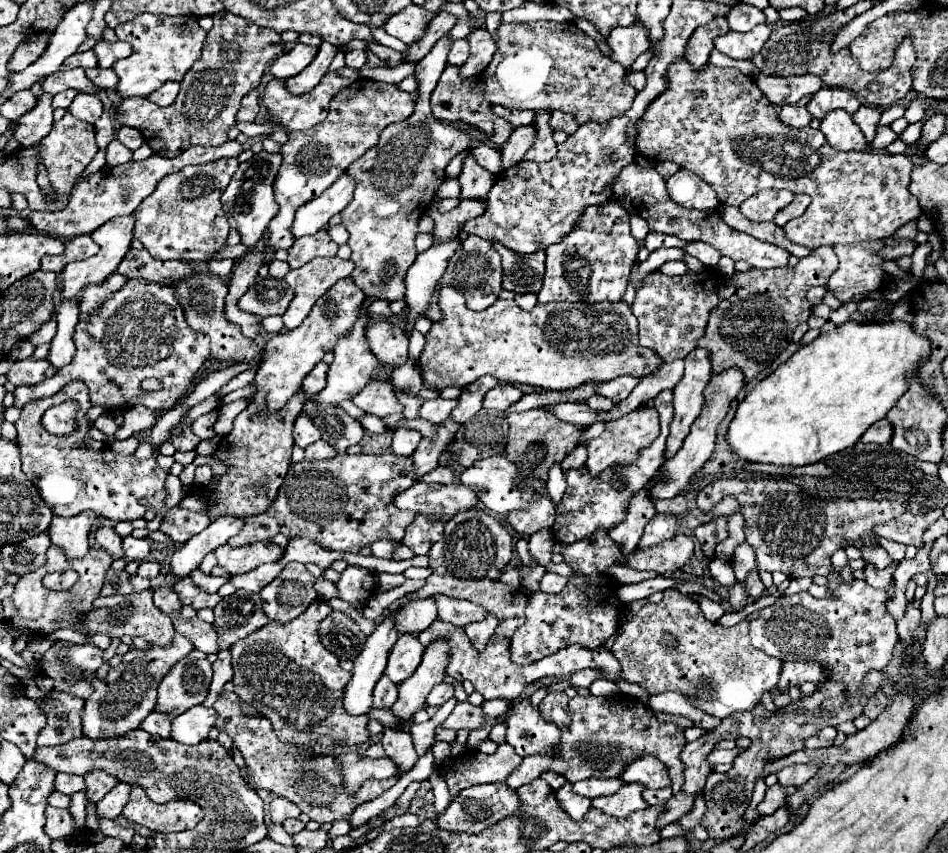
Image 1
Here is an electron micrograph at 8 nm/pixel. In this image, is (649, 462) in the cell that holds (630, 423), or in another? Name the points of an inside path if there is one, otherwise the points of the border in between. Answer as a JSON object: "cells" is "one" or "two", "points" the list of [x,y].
{"cells":"two","points":[[584,467],[592,477],[599,477],[610,467],[618,465],[630,466],[635,460],[640,458],[640,453],[651,446],[660,434]]}

